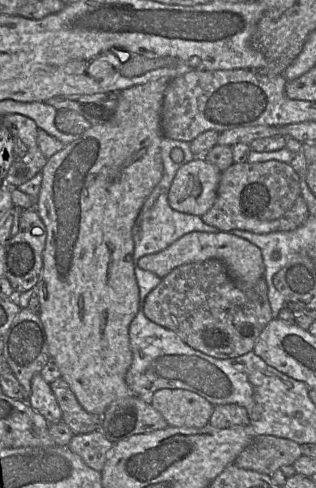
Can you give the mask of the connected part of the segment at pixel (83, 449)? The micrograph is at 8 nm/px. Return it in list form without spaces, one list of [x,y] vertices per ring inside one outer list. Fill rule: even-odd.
[[[98,430],[85,435],[73,436],[68,448],[78,455],[91,469],[101,472],[114,444]]]

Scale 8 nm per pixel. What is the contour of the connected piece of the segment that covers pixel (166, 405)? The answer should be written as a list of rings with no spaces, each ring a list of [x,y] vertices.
[[[184,389],[157,390],[150,403],[168,426],[178,428],[202,428],[209,424],[214,410],[204,397]]]

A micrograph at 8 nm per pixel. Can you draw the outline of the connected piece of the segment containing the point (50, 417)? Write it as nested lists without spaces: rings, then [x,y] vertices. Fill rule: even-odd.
[[[40,374],[33,377],[29,405],[41,414],[49,424],[62,422],[62,411],[51,385]]]

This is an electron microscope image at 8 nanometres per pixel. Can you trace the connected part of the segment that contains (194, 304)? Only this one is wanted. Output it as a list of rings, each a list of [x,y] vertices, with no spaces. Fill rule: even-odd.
[[[217,259],[173,269],[147,295],[143,312],[152,322],[173,331],[195,350],[218,359],[251,352],[262,330],[273,320],[265,278],[253,284],[235,282]]]

